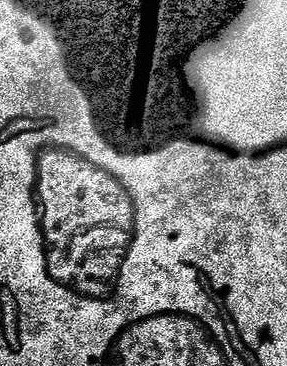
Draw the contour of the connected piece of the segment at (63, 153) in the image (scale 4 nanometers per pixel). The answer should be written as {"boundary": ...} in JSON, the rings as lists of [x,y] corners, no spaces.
{"boundary":[[[41,143],[37,151],[33,151],[33,215],[37,215],[37,235],[41,235],[41,259],[45,259],[45,275],[49,275],[49,283],[53,287],[61,287],[65,295],[73,295],[73,299],[85,299],[85,303],[117,303],[121,299],[121,279],[125,279],[125,263],[133,259],[133,247],[137,247],[137,235],[141,235],[141,215],[137,215],[137,195],[129,191],[129,183],[123,183],[111,173],[91,165],[91,161],[81,159],[73,147],[65,147],[65,143]]]}

